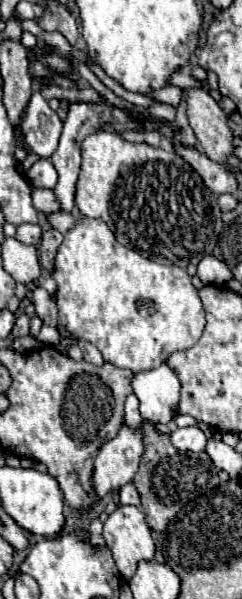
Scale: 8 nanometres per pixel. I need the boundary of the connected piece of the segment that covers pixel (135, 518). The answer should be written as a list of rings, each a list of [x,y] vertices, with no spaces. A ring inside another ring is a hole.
[[[119,506],[107,518],[103,536],[113,554],[117,570],[125,580],[131,580],[141,560],[155,558],[155,542],[143,508]]]

